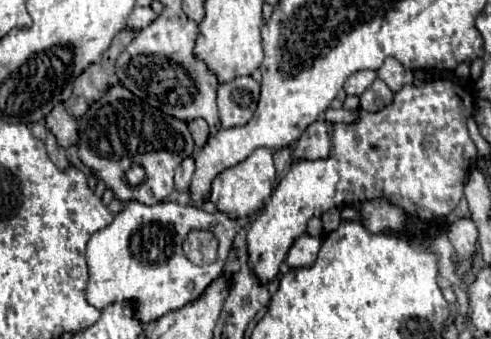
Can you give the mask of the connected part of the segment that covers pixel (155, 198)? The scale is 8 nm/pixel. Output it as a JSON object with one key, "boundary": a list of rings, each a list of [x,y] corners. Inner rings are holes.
{"boundary":[[[117,84],[111,90],[107,90],[103,94],[101,100],[93,102],[87,110],[87,114],[79,120],[79,160],[97,176],[97,180],[101,180],[105,184],[107,190],[113,190],[115,198],[121,202],[129,202],[129,200],[139,200],[147,206],[161,202],[163,198],[167,198],[173,190],[173,172],[175,168],[181,164],[183,158],[193,154],[193,138],[187,130],[187,124],[183,120],[177,120],[173,116],[163,114],[161,110],[141,102],[139,98],[135,98],[135,94],[131,94],[125,86]],[[133,164],[139,164],[145,170],[145,180],[137,186],[131,186],[127,182],[127,170],[133,168]]]}

